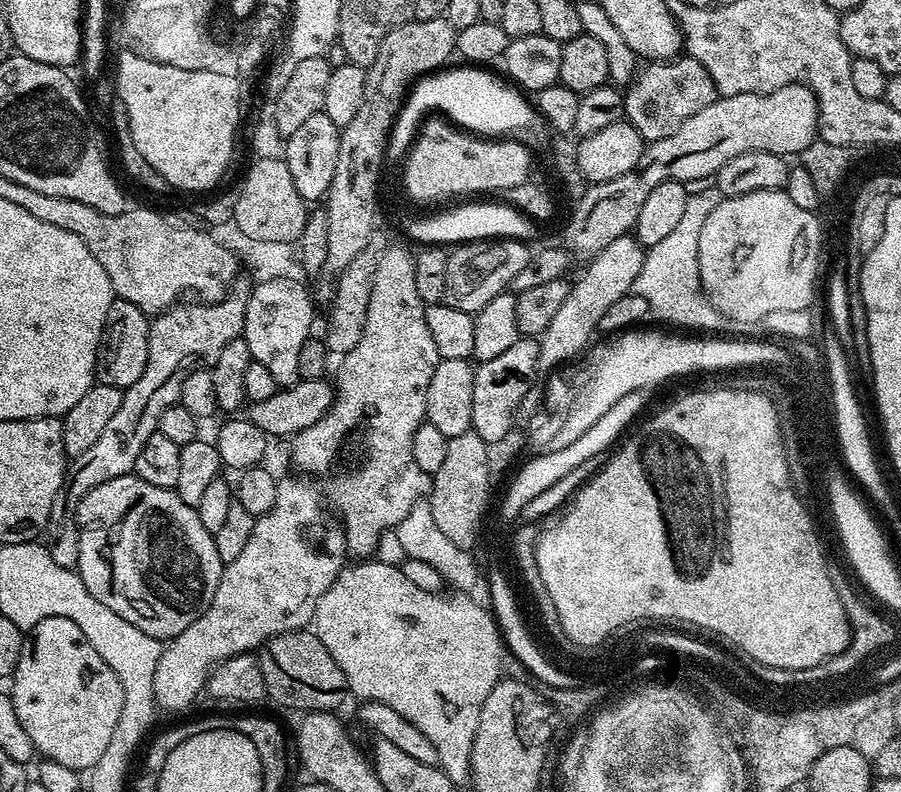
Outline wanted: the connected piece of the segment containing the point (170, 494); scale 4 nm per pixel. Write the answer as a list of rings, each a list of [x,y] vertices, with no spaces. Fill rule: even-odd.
[[[134,474],[110,478],[110,482],[94,486],[94,490],[80,500],[76,521],[80,527],[80,541],[75,571],[80,573],[86,590],[90,590],[102,606],[110,606],[114,614],[126,618],[130,626],[138,626],[138,630],[156,640],[167,642],[182,634],[182,630],[210,606],[225,564],[218,558],[213,532],[202,526],[196,509],[182,502],[175,490],[150,486],[150,482],[142,482],[142,478]]]

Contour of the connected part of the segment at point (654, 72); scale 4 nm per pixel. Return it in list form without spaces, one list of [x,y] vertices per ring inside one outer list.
[[[686,54],[669,61],[651,61],[643,65],[633,77],[631,84],[627,85],[623,97],[625,119],[634,126],[634,130],[638,130],[645,142],[651,142],[674,134],[674,130],[678,130],[678,126],[682,126],[682,122],[686,122],[687,118],[692,118],[706,106],[712,105],[718,98],[718,93],[706,68],[697,59]]]

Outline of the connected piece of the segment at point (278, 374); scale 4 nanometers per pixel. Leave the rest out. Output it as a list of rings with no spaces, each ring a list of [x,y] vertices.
[[[290,278],[259,281],[249,291],[246,302],[242,339],[246,346],[250,346],[253,360],[262,362],[262,366],[270,370],[270,375],[280,388],[289,388],[300,383],[298,353],[302,350],[302,342],[306,342],[313,335],[312,296],[305,284]]]

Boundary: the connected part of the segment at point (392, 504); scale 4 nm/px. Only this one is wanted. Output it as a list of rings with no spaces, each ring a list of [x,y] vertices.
[[[388,248],[379,253],[376,273],[372,276],[366,326],[362,338],[358,338],[358,346],[339,361],[330,410],[291,441],[293,466],[300,471],[297,473],[311,478],[322,489],[327,507],[337,512],[348,552],[356,558],[371,557],[368,555],[379,546],[380,535],[396,530],[411,508],[430,492],[429,473],[414,462],[412,449],[414,434],[426,420],[426,386],[430,386],[430,377],[441,359],[426,326],[425,307],[414,283],[413,253],[404,248]]]

